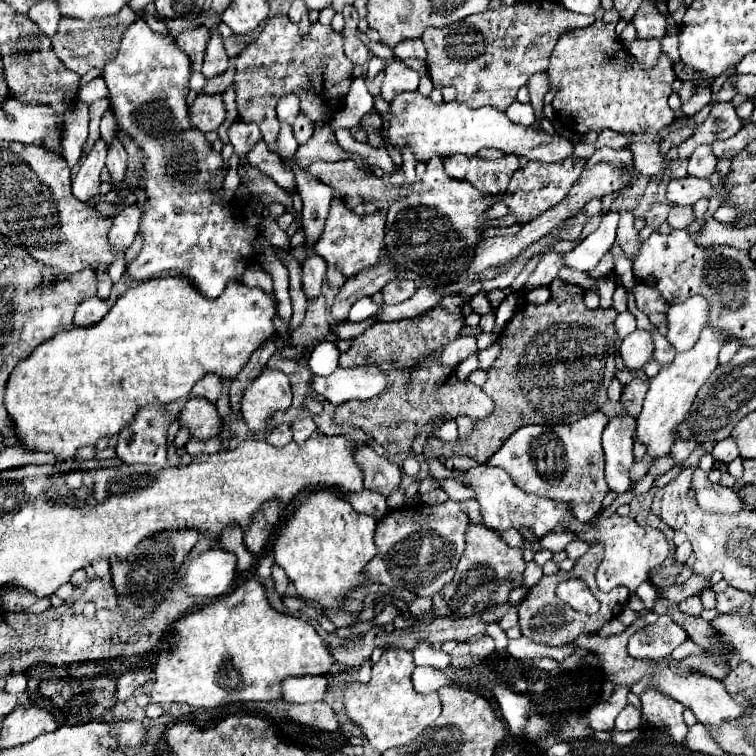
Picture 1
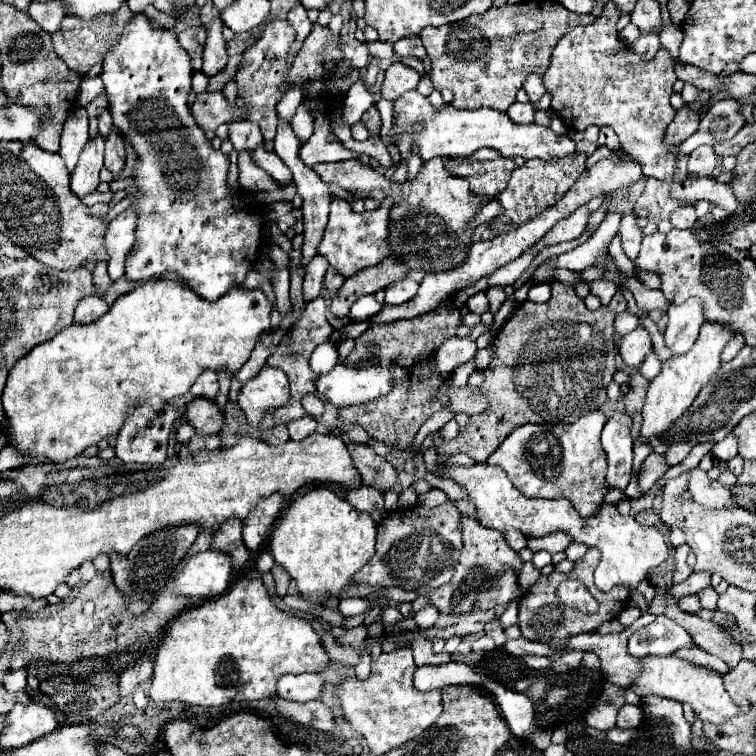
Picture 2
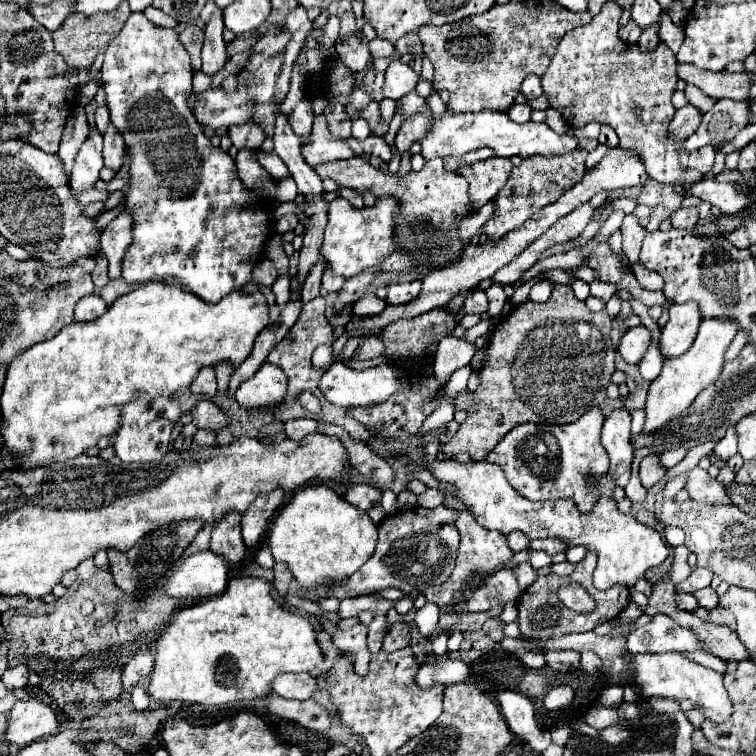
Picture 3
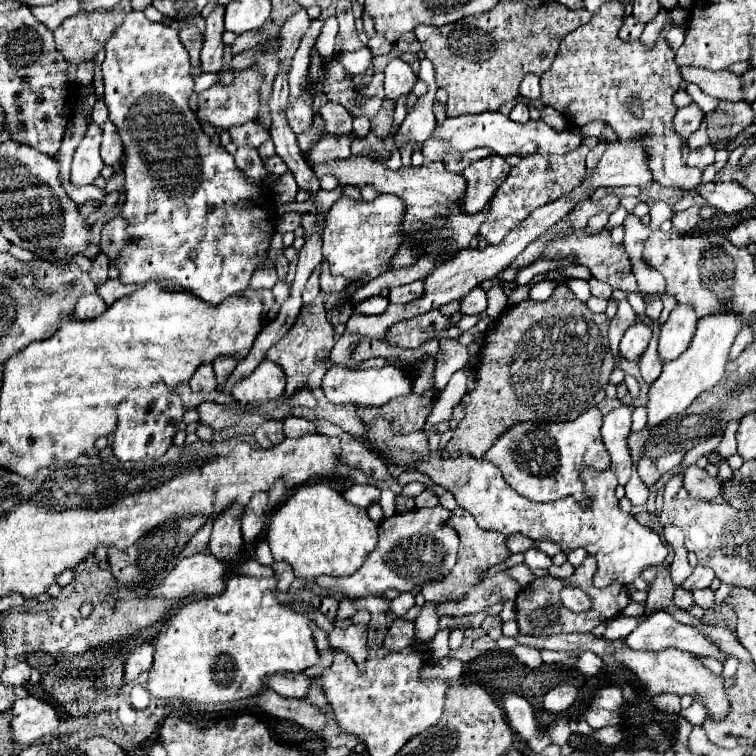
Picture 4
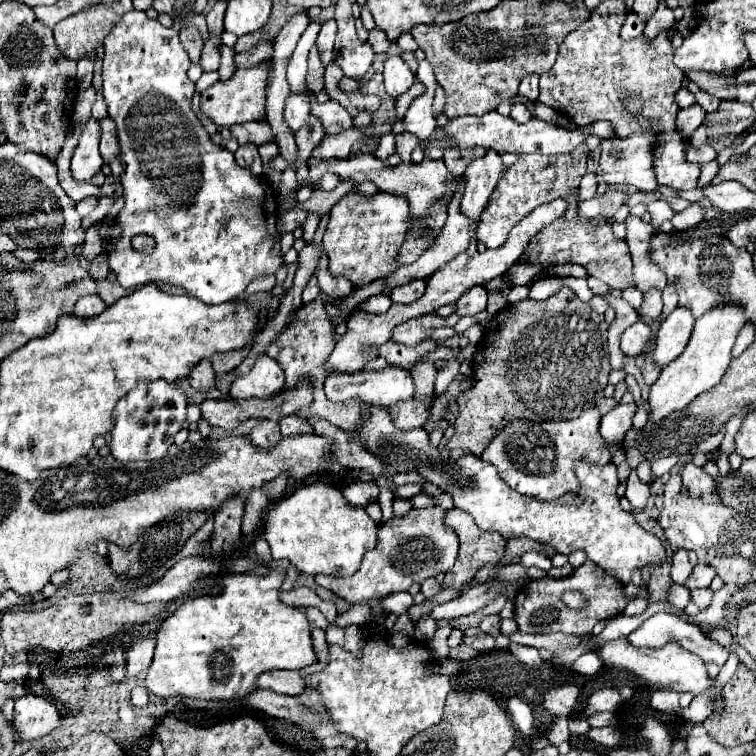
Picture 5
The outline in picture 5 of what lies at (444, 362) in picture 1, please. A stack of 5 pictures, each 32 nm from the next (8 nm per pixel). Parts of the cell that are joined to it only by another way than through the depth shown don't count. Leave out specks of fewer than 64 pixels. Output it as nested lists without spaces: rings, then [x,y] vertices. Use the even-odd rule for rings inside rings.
[[[446,360],[446,366],[438,372],[438,378],[436,378],[436,388],[434,388],[434,398],[440,398],[446,388],[450,386],[450,382],[458,376],[458,368],[460,368],[460,362],[462,360]]]

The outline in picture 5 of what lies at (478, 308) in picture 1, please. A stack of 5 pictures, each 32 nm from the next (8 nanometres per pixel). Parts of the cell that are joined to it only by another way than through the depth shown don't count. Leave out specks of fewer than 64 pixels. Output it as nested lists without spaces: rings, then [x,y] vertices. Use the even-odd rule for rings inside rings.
[[[476,286],[476,288],[470,288],[464,296],[460,296],[460,300],[454,304],[456,306],[456,314],[458,316],[474,316],[482,310],[486,310],[486,298],[488,298],[488,292],[484,286]]]

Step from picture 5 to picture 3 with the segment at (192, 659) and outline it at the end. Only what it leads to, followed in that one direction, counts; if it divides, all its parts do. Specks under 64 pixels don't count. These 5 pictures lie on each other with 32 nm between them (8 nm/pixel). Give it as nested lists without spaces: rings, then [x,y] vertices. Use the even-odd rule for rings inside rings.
[[[232,578],[224,594],[184,606],[156,642],[154,668],[150,672],[148,692],[160,702],[184,700],[196,704],[226,704],[252,700],[272,692],[272,680],[282,672],[308,672],[322,662],[322,652],[314,638],[308,618],[278,606],[272,596],[272,582],[264,578]]]

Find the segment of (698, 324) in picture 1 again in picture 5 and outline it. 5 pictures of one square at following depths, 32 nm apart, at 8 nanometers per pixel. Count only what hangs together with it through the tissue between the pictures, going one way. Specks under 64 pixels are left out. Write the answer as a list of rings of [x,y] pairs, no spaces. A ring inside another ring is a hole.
[[[678,306],[662,324],[656,334],[656,346],[652,350],[652,362],[658,368],[668,366],[674,358],[682,354],[682,350],[688,344],[690,332],[694,326],[694,316]]]

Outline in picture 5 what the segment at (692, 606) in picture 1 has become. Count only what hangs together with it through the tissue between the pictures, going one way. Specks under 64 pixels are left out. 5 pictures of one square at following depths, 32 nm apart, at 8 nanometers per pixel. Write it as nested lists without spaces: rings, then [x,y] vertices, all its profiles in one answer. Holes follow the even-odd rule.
[[[672,582],[670,590],[668,590],[668,600],[678,608],[686,608],[686,604],[690,602],[690,590],[686,586]]]

